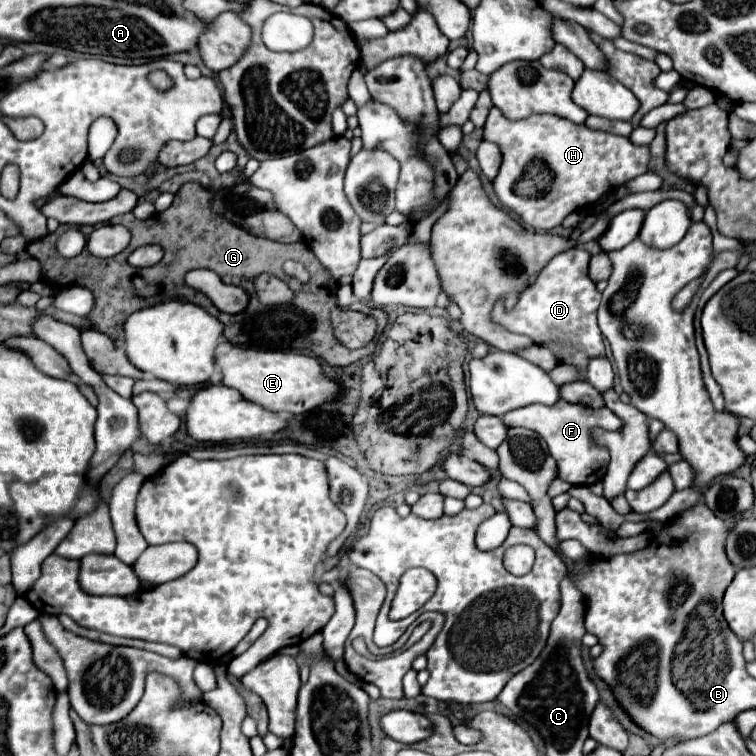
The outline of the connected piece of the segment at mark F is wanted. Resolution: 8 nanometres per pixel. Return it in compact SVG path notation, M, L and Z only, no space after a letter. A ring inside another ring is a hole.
M556 401L554 405L530 405L522 409L514 409L502 417L506 427L526 427L536 431L550 449L550 455L556 459L558 465L558 479L571 485L592 485L602 481L604 471L608 467L608 447L602 447L594 441L592 429L604 431L618 431L622 421L608 411L608 407L592 409L584 405L572 405L568 401Z

